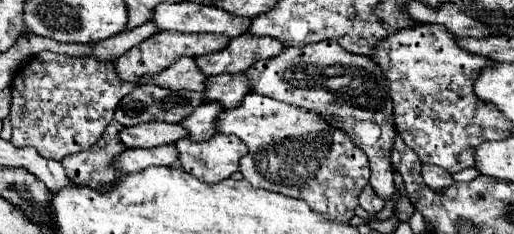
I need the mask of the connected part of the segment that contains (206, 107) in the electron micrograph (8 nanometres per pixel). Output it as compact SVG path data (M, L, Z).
M209 102L209 104L201 104L197 106L197 110L193 110L193 114L189 118L185 118L185 122L181 122L183 128L187 128L187 136L193 142L203 142L209 140L215 134L215 118L223 108L217 102Z

